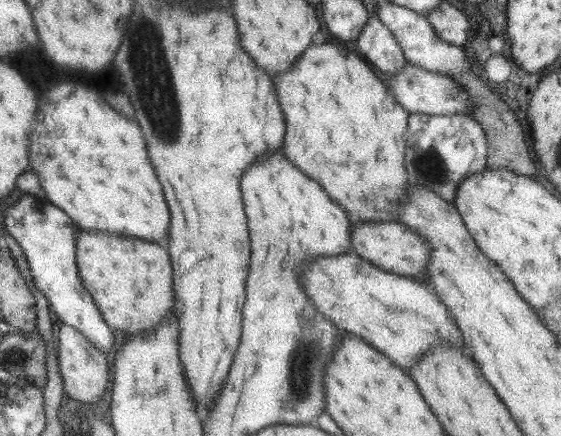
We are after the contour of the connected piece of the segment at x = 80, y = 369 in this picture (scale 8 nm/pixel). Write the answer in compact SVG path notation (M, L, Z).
M66 324L55 327L57 347L57 365L62 379L65 400L71 404L90 404L100 400L108 386L108 364L104 353L98 351L87 338L84 338L75 328Z

